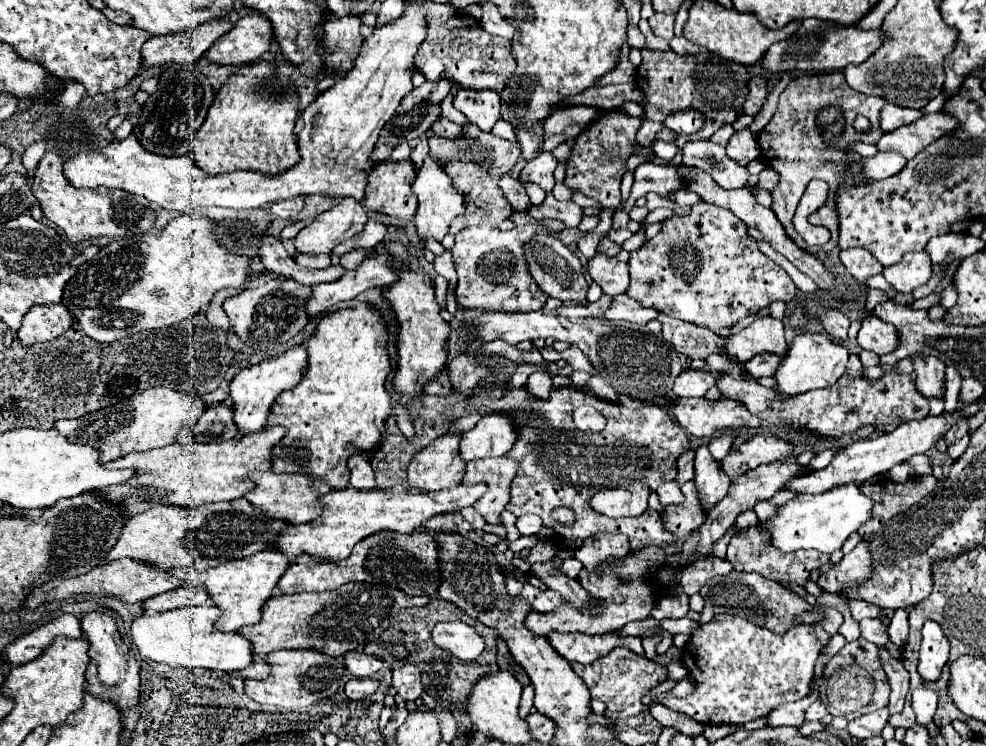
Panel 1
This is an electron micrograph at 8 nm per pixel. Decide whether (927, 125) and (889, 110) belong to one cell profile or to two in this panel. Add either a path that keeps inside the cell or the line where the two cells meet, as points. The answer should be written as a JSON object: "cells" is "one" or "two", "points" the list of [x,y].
{"cells":"two","points":[[885,133],[892,133],[894,130],[915,122],[925,115]]}

